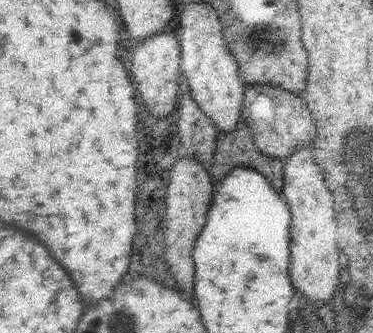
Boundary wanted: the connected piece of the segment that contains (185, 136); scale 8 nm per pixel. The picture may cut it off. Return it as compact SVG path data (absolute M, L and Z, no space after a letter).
M188 89L182 91L179 96L176 117L182 152L193 159L198 159L209 169L217 148L219 131L211 118L198 108Z

